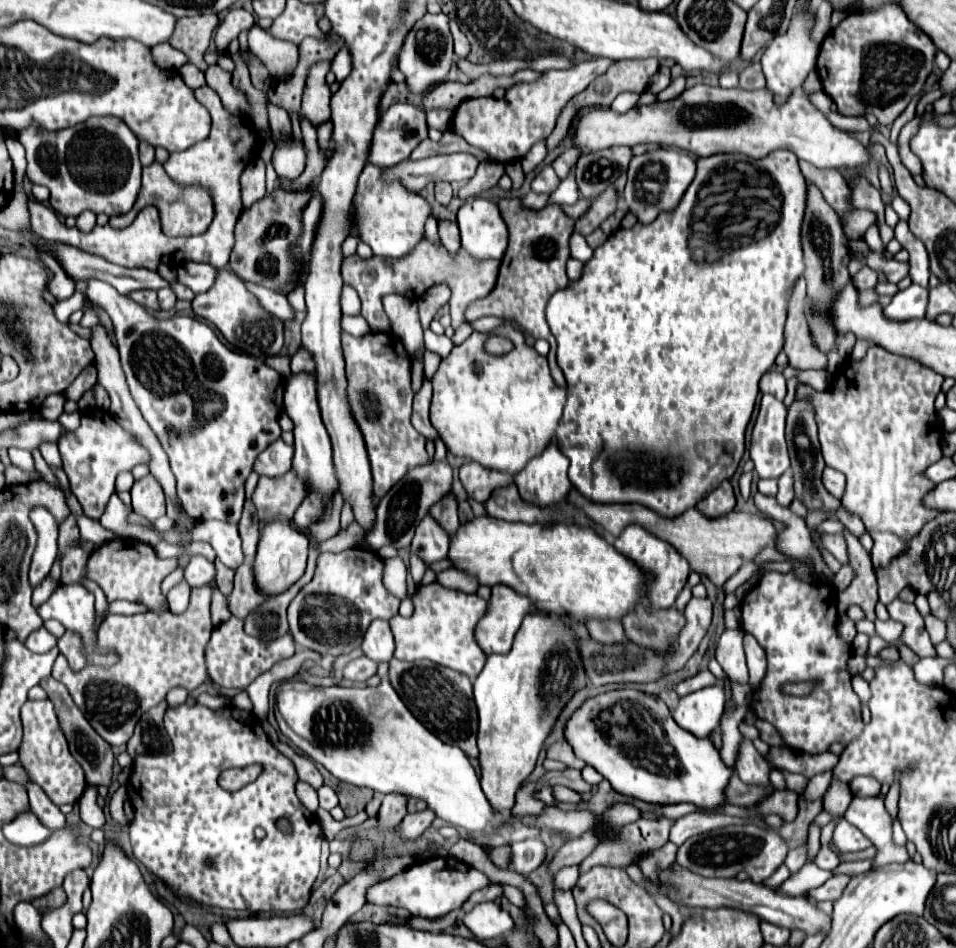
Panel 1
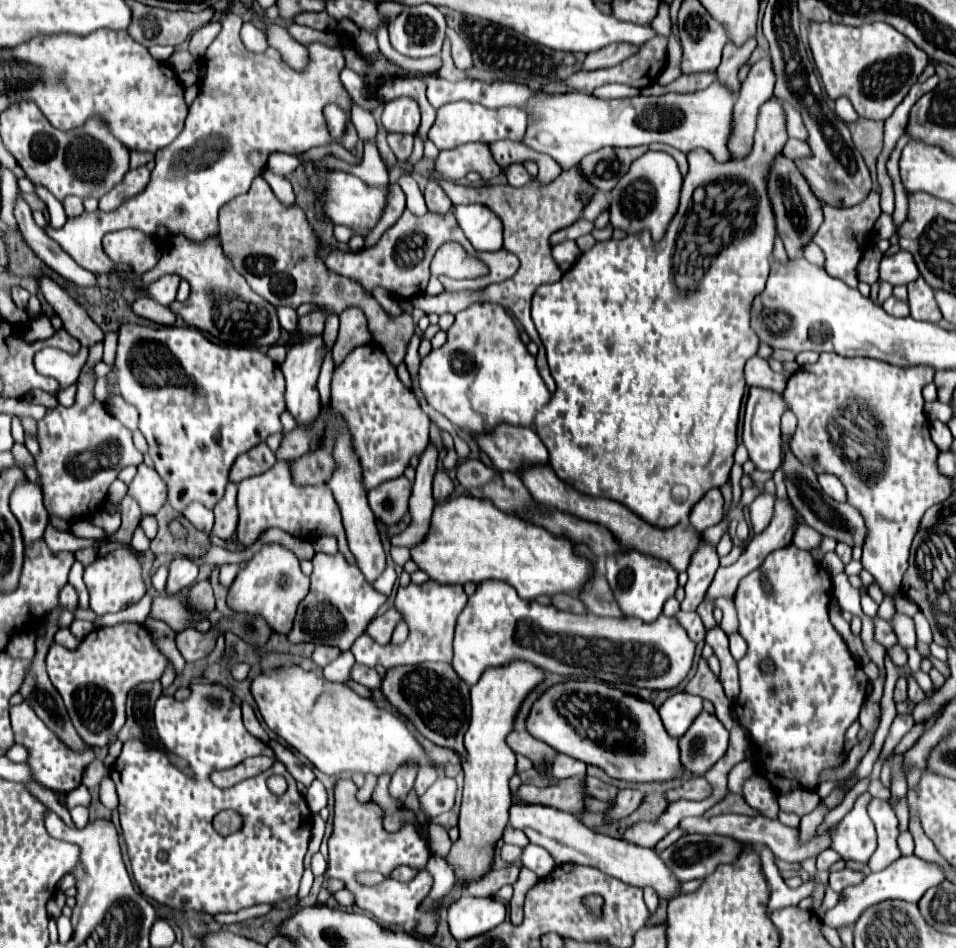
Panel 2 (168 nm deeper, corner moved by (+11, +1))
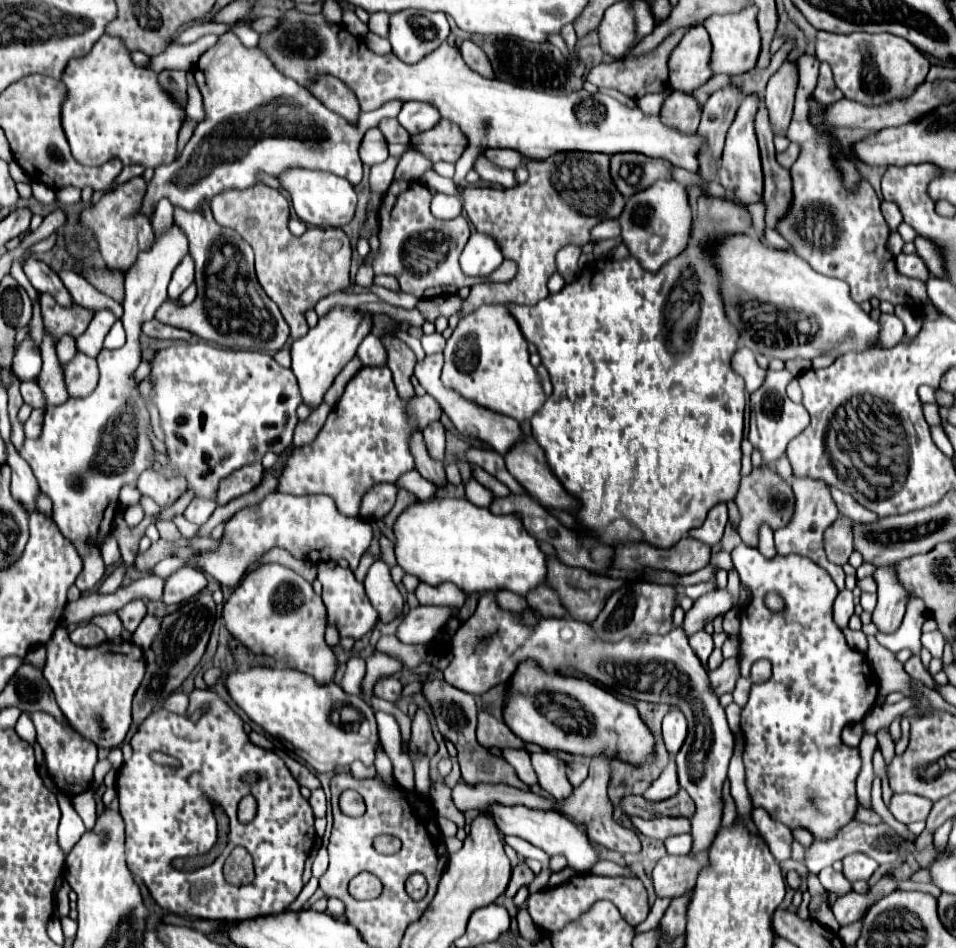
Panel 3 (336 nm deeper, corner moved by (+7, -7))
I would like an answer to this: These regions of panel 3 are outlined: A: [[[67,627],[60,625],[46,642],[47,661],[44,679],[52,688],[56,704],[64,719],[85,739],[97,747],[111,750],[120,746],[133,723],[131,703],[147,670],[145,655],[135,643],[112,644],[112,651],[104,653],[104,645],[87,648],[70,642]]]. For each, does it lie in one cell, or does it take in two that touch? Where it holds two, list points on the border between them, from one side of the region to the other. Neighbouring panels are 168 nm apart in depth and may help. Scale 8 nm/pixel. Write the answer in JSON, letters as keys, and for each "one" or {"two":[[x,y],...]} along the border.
{"A":"one"}

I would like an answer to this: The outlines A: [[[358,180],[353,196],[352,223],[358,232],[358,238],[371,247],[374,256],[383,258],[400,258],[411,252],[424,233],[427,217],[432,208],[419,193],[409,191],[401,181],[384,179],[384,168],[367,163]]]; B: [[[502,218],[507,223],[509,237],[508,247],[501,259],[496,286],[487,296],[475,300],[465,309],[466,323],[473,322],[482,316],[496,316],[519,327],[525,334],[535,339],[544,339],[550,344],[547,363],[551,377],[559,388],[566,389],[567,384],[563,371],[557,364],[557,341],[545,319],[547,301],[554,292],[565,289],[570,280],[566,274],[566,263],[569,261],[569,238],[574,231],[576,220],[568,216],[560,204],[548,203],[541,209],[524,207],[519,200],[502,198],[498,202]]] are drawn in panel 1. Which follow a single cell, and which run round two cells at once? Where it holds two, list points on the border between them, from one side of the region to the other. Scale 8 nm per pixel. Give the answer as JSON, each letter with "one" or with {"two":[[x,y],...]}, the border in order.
{"A":"one","B":"one"}

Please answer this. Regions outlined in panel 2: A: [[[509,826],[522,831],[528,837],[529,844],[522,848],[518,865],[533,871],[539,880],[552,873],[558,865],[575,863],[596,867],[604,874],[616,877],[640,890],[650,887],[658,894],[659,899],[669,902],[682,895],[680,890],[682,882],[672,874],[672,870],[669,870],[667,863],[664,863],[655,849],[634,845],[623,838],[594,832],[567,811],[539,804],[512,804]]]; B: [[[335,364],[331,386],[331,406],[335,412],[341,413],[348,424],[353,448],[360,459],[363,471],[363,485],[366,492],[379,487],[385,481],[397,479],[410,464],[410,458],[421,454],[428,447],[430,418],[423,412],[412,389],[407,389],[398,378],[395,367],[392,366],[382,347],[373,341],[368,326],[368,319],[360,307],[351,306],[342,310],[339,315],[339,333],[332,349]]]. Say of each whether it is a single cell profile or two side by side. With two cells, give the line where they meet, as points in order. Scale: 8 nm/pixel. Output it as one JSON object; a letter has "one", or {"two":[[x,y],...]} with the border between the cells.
{"A":{"two":[[529,844],[533,843],[541,846],[557,865]]},"B":{"two":[[372,341],[357,344],[335,366]]}}

